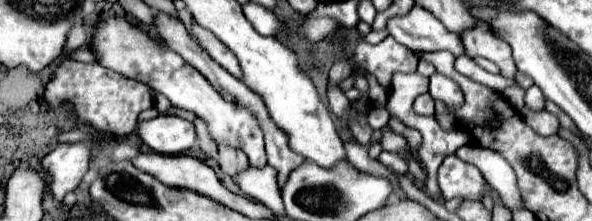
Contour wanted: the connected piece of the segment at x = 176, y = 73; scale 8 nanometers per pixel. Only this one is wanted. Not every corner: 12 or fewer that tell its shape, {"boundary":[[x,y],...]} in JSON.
{"boundary":[[125,19],[95,31],[101,65],[207,123],[217,145],[267,165],[249,109]]}

